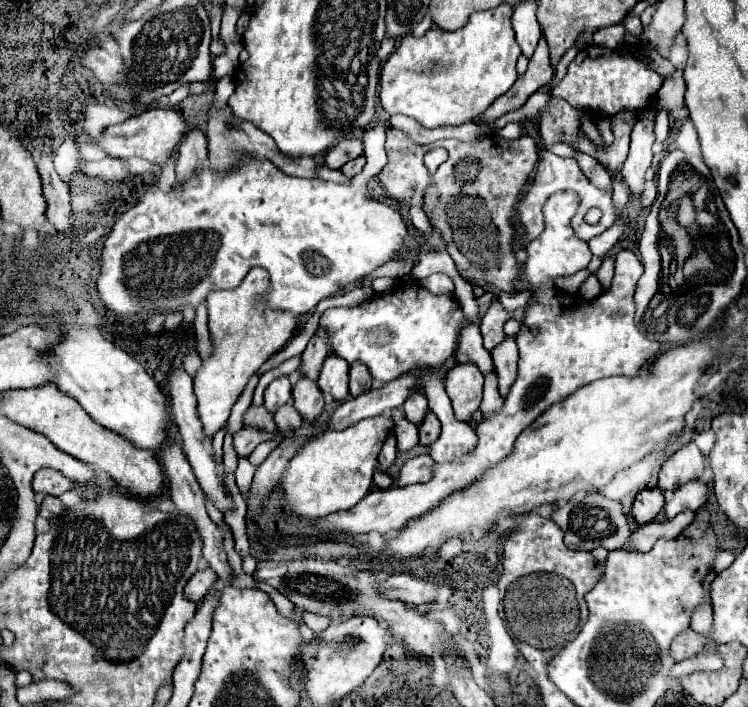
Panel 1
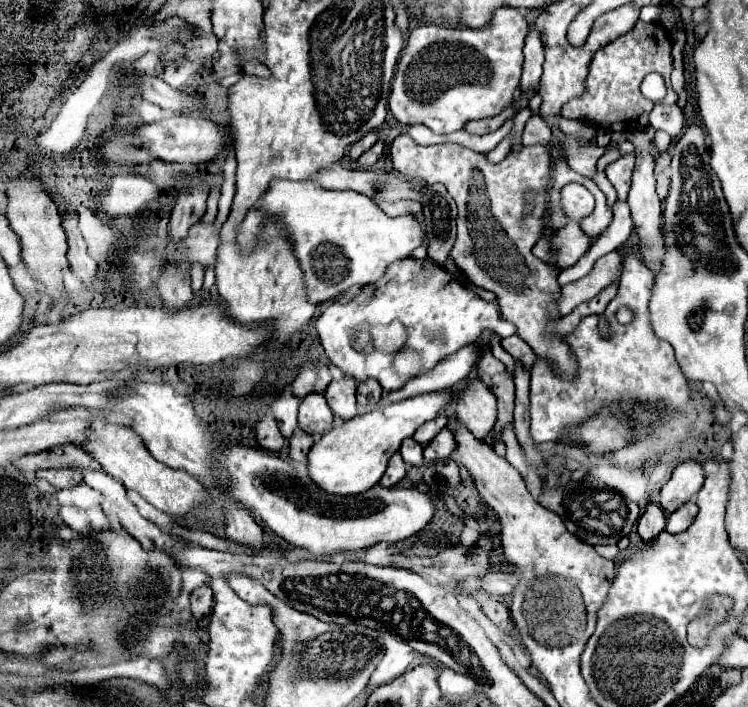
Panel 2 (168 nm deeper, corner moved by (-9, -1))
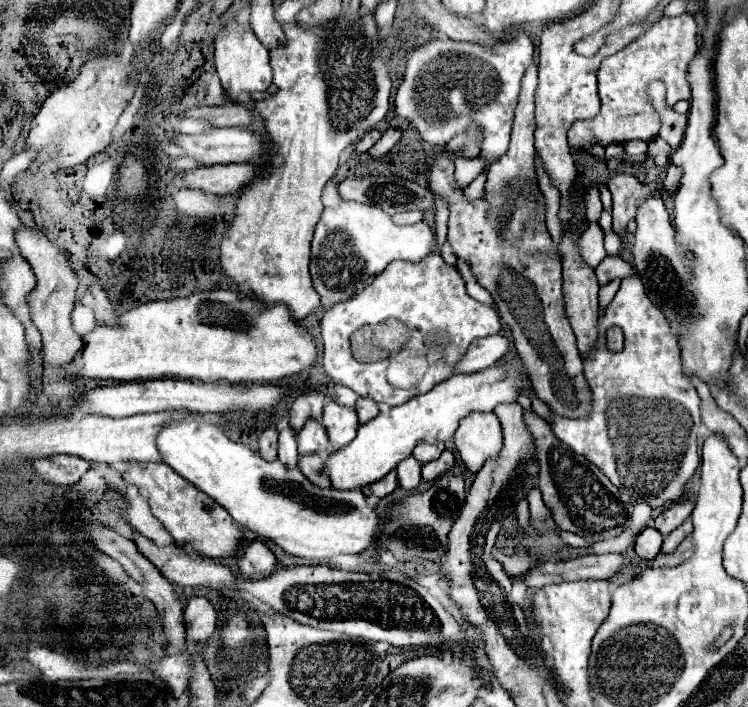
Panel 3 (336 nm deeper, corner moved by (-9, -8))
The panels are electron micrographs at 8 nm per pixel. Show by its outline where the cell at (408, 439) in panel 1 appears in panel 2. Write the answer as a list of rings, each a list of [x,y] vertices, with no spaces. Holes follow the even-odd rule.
[[[413,437],[403,441],[399,453],[407,465],[421,465],[423,463],[423,445],[417,445],[417,441]]]

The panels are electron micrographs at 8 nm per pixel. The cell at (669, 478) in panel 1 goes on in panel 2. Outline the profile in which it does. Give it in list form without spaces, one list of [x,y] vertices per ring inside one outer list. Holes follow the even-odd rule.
[[[687,459],[675,467],[671,479],[661,489],[661,507],[667,515],[671,515],[679,505],[689,501],[703,485],[705,471],[701,463]]]

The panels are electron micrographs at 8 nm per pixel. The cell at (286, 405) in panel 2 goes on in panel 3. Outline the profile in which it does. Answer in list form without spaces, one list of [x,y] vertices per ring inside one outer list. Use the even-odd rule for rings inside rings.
[[[285,428],[279,434],[279,460],[287,468],[297,468],[297,462],[299,462],[297,440],[295,440],[295,432],[291,428]]]

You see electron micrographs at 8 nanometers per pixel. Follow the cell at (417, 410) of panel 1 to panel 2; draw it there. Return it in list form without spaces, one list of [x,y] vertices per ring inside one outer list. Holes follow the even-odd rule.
[[[441,411],[441,413],[435,417],[435,421],[427,421],[425,425],[421,425],[421,427],[415,431],[413,439],[417,439],[417,443],[421,443],[421,445],[427,445],[445,425],[447,425],[447,415]]]

